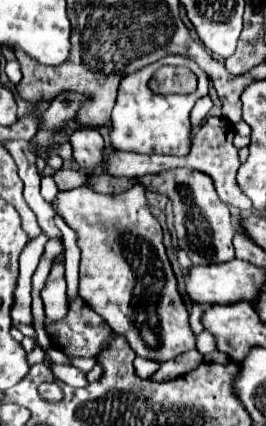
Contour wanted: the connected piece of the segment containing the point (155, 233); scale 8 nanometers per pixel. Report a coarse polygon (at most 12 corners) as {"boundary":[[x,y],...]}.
{"boundary":[[144,186],[60,192],[82,300],[138,376],[196,348]]}

